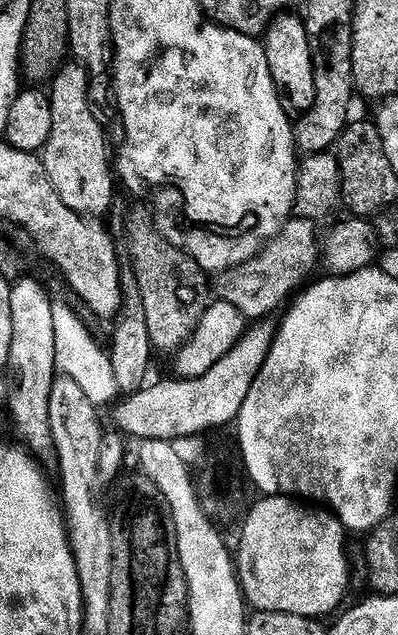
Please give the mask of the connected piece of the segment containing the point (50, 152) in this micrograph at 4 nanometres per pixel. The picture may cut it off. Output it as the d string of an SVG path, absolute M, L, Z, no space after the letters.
M78 62L60 64L58 72L49 81L49 95L53 126L49 126L49 138L41 149L45 174L49 174L49 182L53 182L65 206L84 216L102 217L102 212L111 204L113 152L107 149L107 136L91 109L89 77L83 65Z

